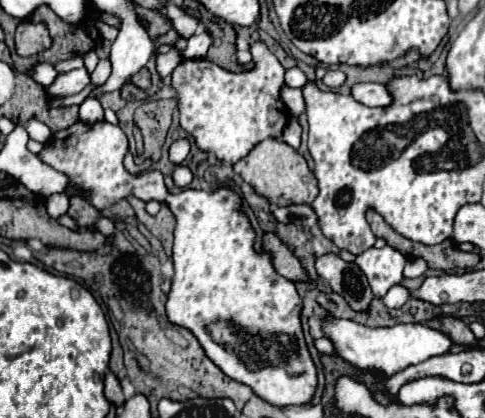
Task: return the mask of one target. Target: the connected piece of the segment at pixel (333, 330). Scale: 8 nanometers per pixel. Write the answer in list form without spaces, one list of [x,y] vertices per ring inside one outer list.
[[[327,318],[325,332],[335,342],[337,354],[343,360],[363,370],[381,372],[387,378],[405,370],[409,364],[419,364],[433,356],[443,356],[453,346],[453,340],[447,334],[443,334],[441,330],[429,328],[425,324],[395,324],[389,328],[369,328],[351,320]]]

